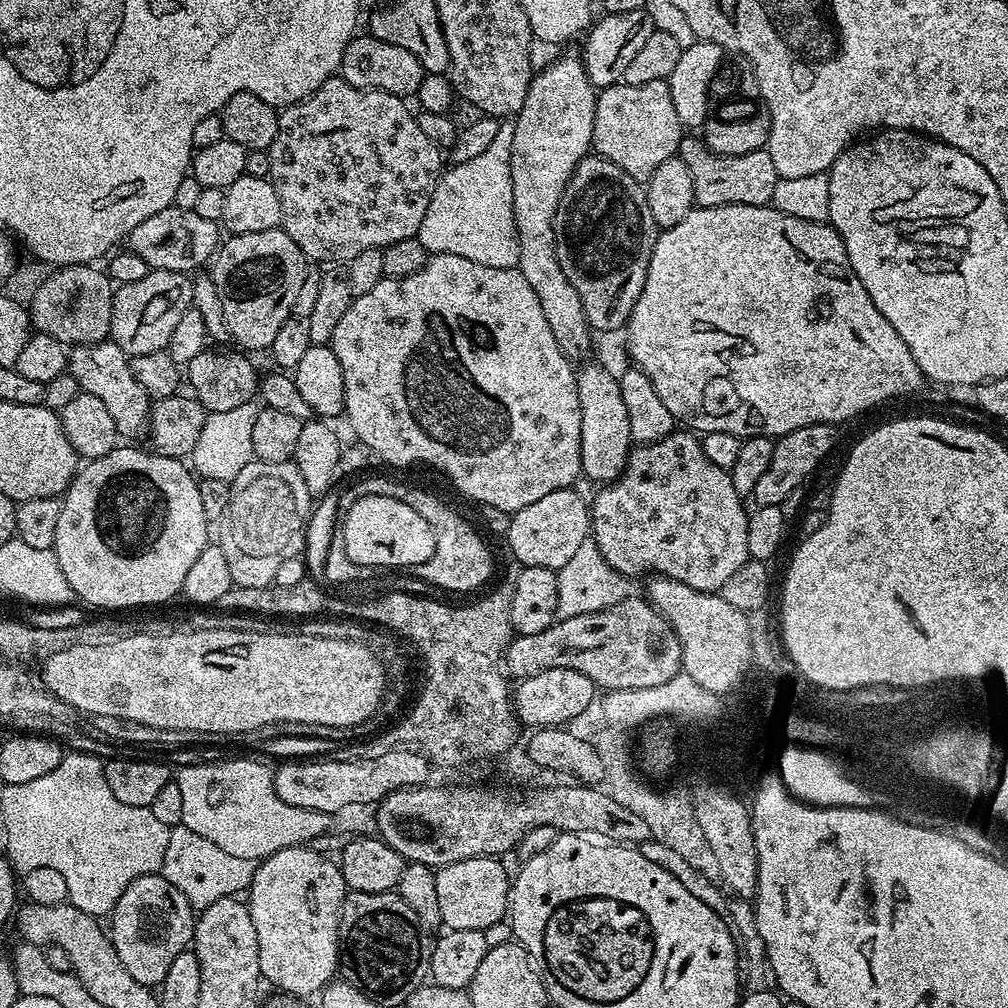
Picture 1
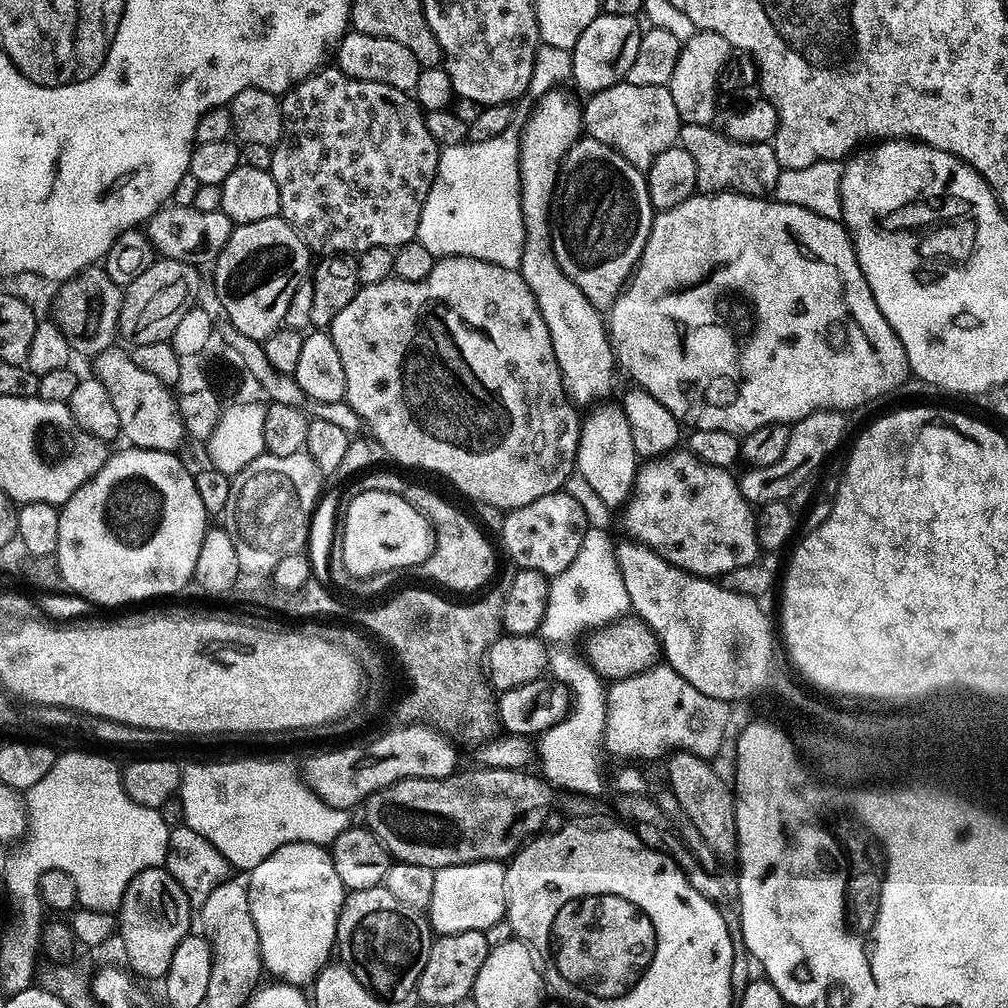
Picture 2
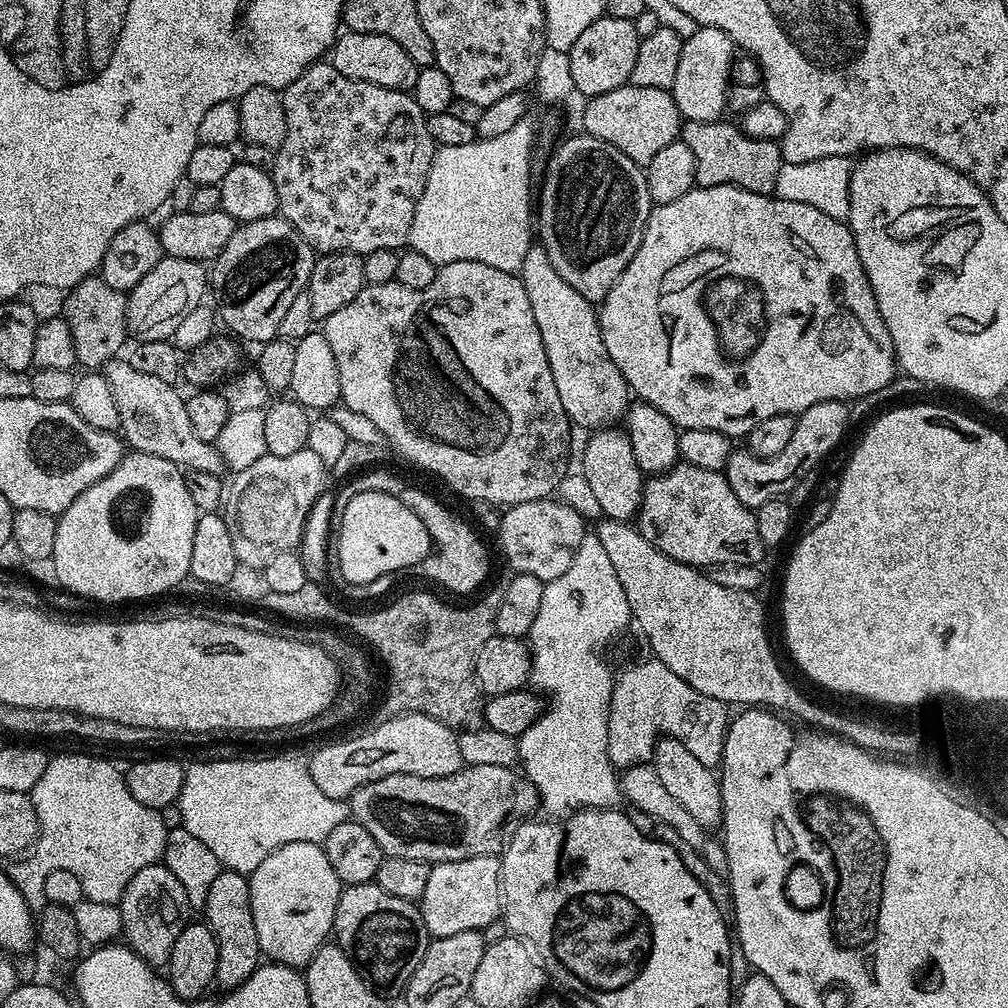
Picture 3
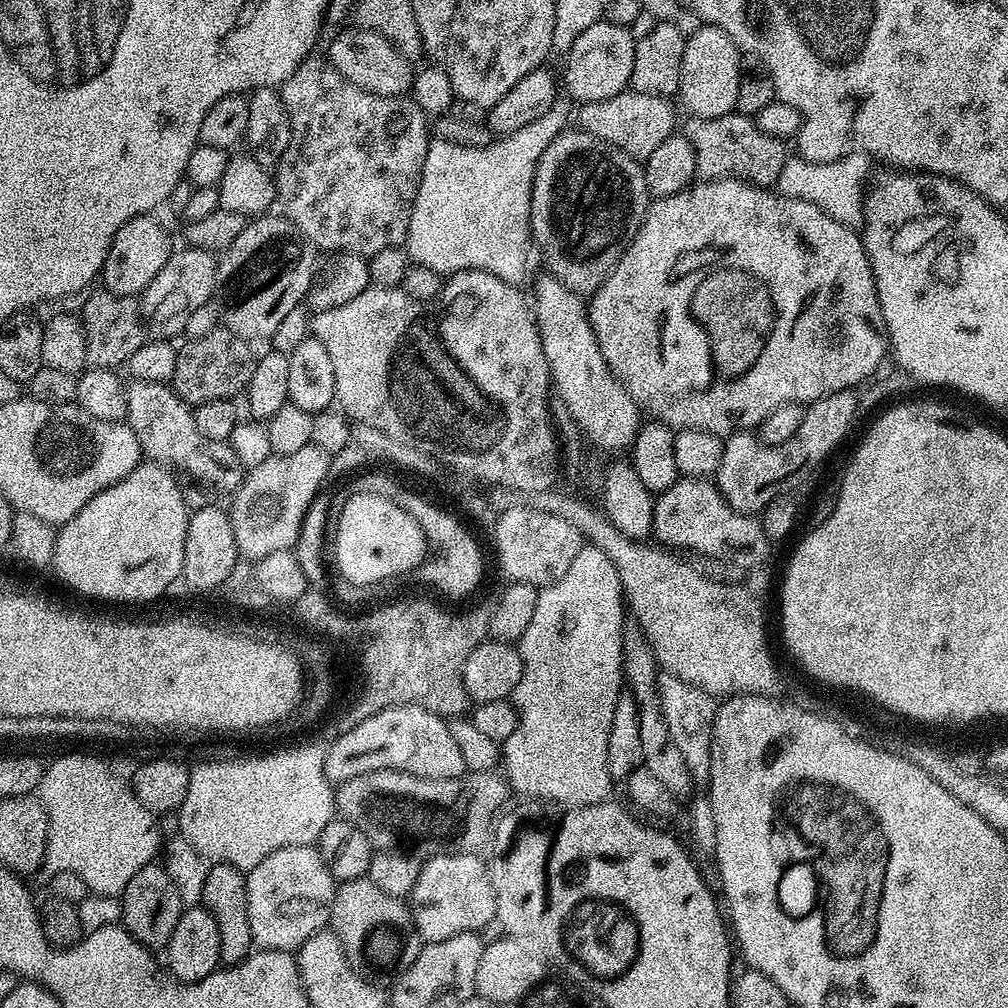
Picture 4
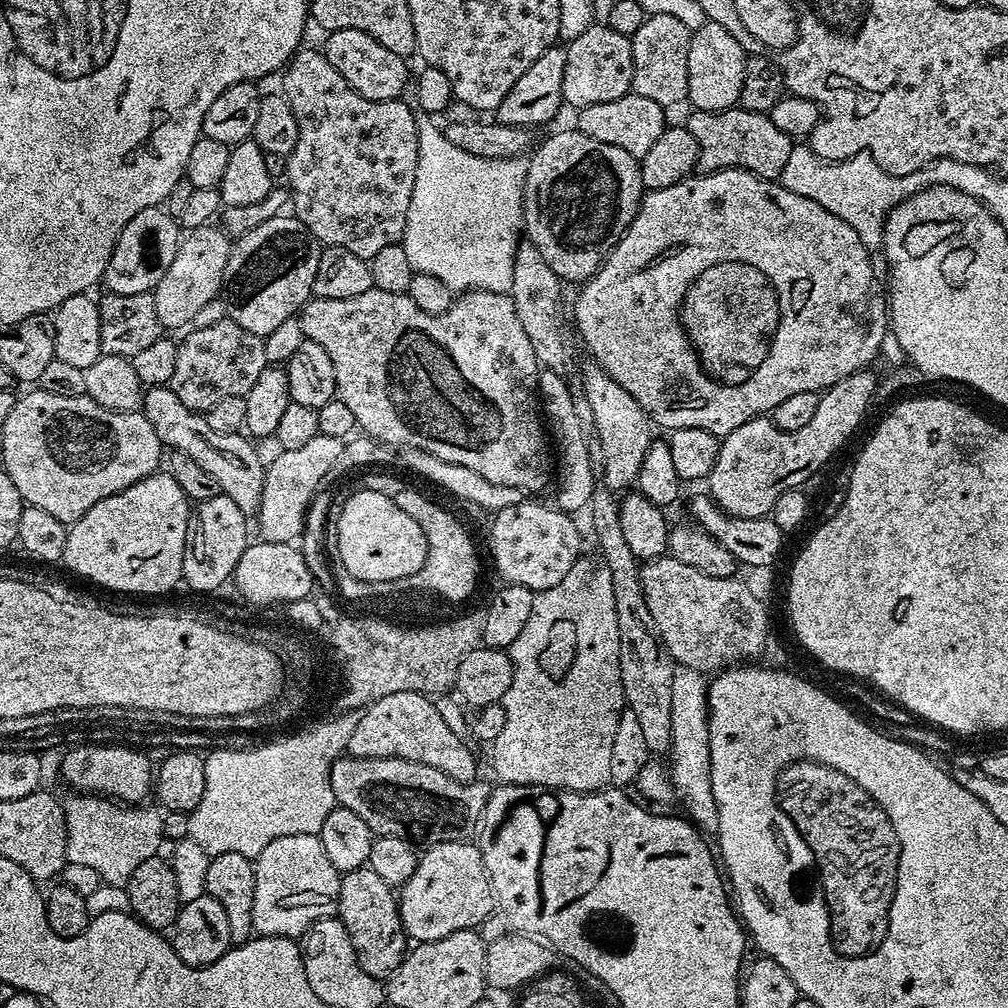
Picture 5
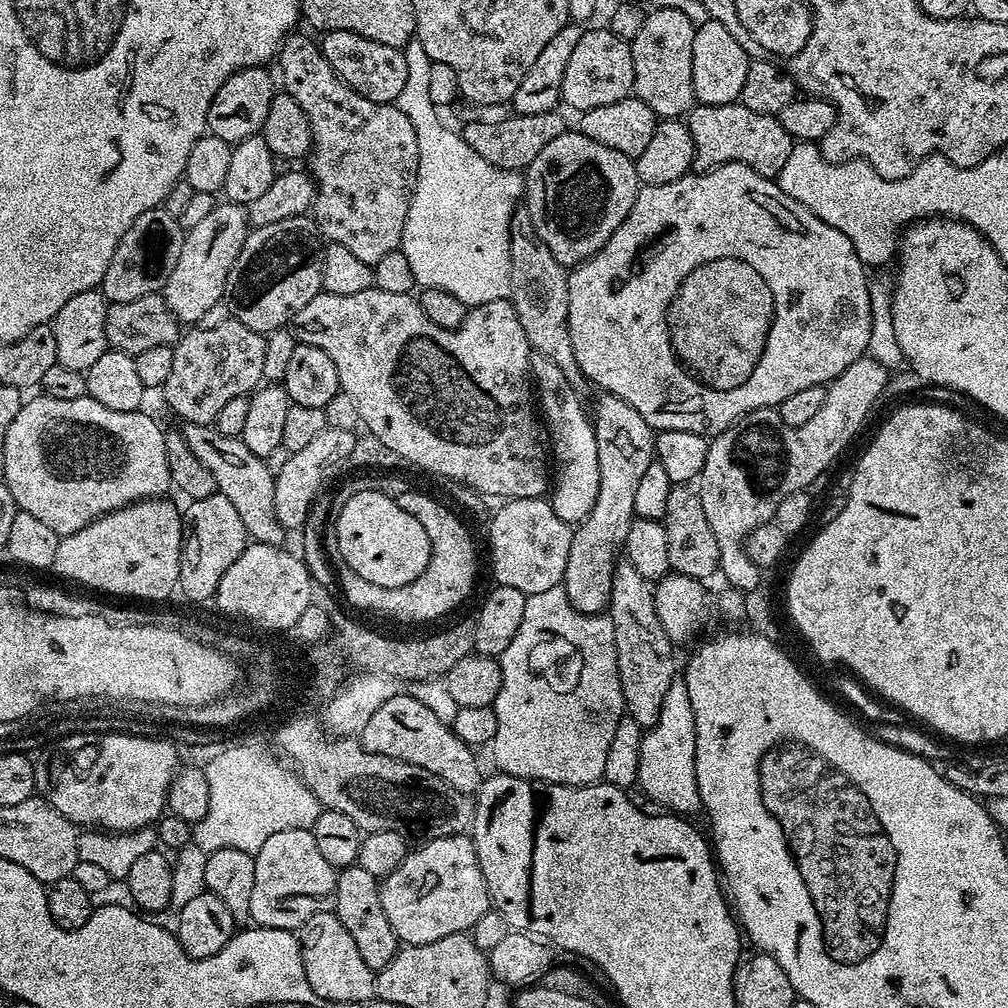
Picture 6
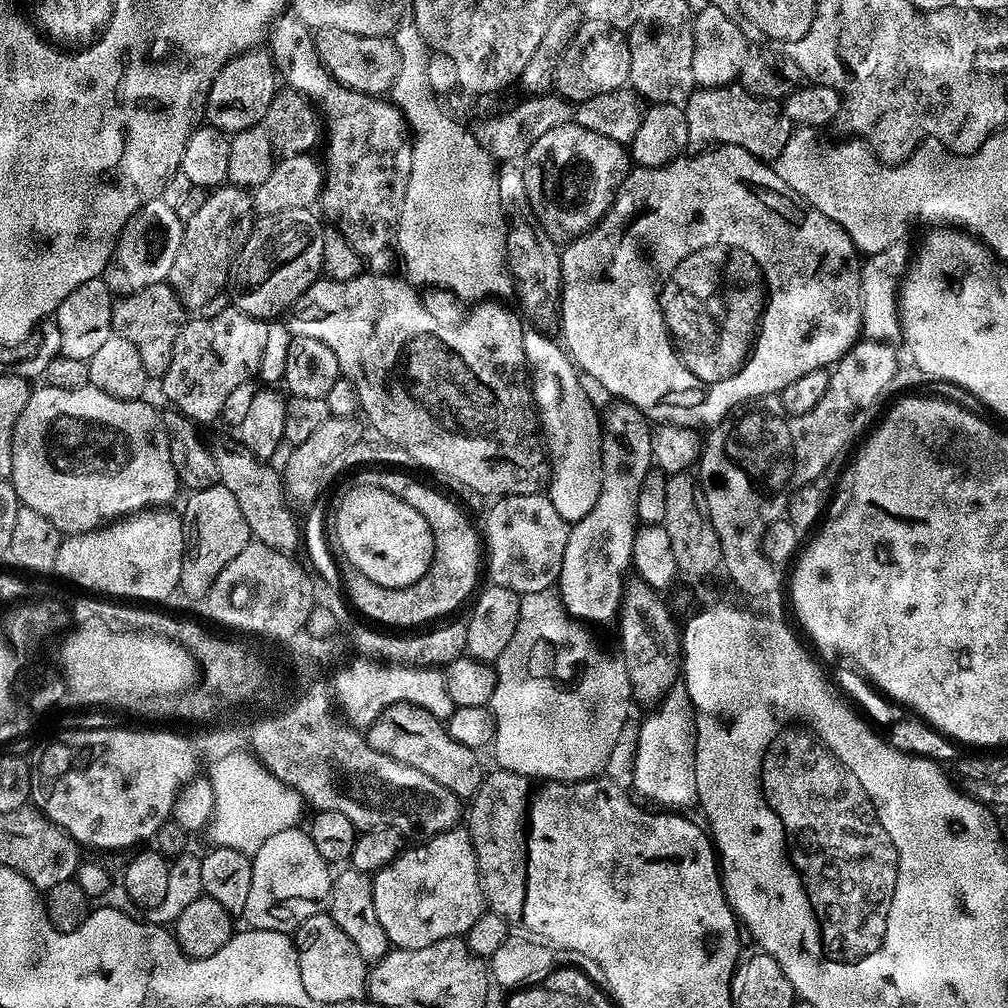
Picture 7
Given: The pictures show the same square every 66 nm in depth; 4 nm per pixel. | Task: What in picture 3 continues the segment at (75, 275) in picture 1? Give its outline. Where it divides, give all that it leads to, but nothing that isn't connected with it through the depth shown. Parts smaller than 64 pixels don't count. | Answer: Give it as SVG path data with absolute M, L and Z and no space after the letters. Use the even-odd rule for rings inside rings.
M99 275L87 276L78 282L67 293L64 300L62 319L70 326L70 334L74 338L76 359L88 370L100 370L110 360L115 360L121 355L120 347L124 340L129 339L128 323L126 322L127 295L114 286L106 286L106 282Z

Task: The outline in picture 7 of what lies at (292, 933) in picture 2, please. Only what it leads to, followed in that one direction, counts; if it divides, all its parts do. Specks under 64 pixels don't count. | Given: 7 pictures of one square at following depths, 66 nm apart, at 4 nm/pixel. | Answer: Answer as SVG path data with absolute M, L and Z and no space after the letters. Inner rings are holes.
M303 827L287 828L282 834L274 834L274 838L266 838L252 856L250 895L242 913L245 925L258 930L295 933L306 918L314 918L314 914L327 909L333 875L329 862L318 854Z

